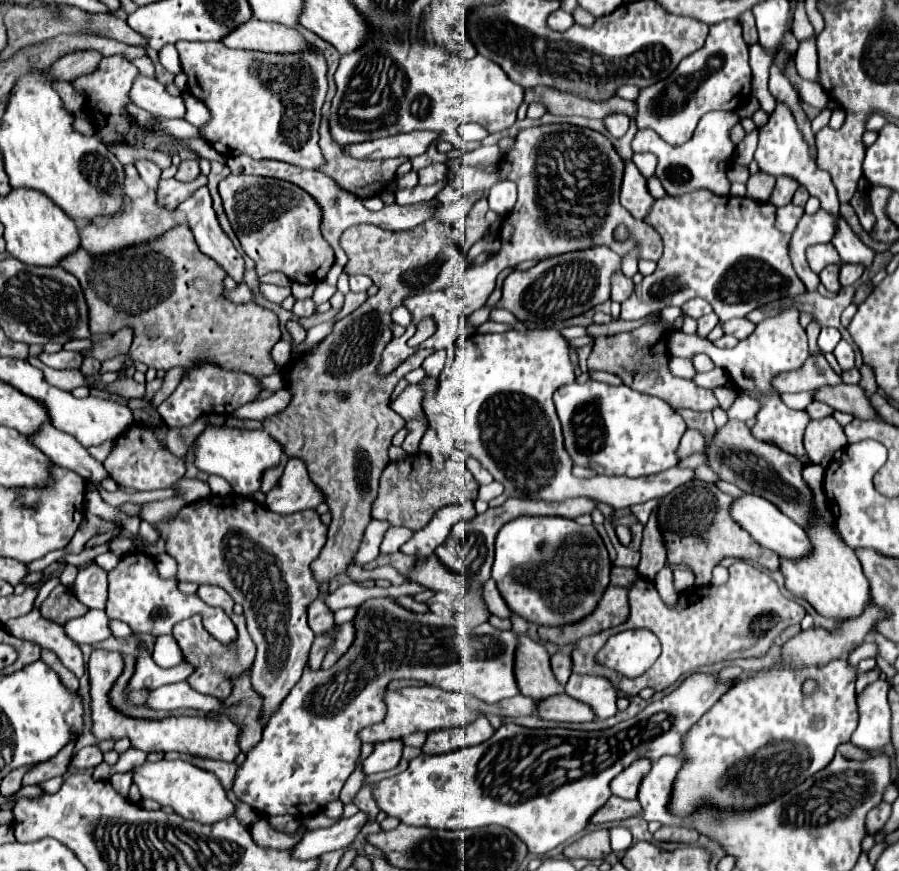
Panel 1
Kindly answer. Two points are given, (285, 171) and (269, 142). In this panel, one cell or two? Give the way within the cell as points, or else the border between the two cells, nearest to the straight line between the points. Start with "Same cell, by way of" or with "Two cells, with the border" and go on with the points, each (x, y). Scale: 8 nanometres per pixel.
Two cells, with the border (227, 157), (247, 155), (255, 160), (271, 159), (278, 160), (281, 162), (287, 162), (287, 164), (299, 166), (299, 168), (320, 169)

